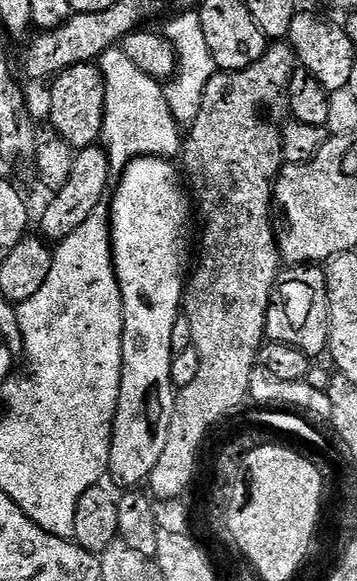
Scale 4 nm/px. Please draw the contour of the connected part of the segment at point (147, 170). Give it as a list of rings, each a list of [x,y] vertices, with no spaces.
[[[142,156],[135,160],[128,161],[122,169],[124,177],[120,180],[120,185],[116,188],[116,193],[112,196],[112,204],[110,203],[110,223],[112,226],[112,262],[116,269],[116,280],[120,283],[120,297],[123,306],[123,366],[120,371],[119,400],[116,407],[115,418],[112,421],[112,440],[111,450],[109,452],[109,471],[110,474],[120,480],[124,476],[124,482],[128,488],[134,488],[138,483],[145,483],[151,476],[154,466],[157,465],[159,453],[153,452],[156,446],[154,438],[156,436],[156,426],[162,414],[162,396],[160,394],[160,386],[162,382],[169,383],[171,381],[171,366],[174,353],[171,348],[171,334],[174,332],[175,324],[181,319],[182,305],[184,302],[184,289],[186,287],[186,271],[184,267],[189,267],[190,256],[188,260],[188,208],[190,212],[190,196],[183,187],[179,188],[172,179],[175,178],[176,172],[171,168],[167,159],[158,156]]]

